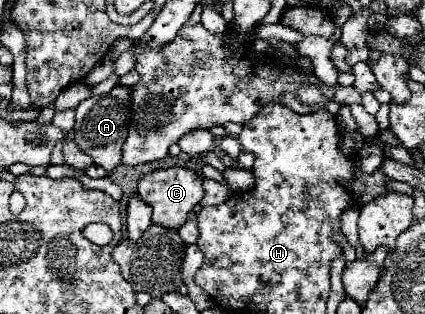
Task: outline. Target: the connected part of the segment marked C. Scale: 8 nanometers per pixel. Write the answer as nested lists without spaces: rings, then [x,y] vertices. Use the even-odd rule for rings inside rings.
[[[167,167],[157,169],[153,173],[147,173],[139,181],[139,197],[151,205],[153,209],[153,223],[167,227],[167,229],[179,229],[187,221],[187,213],[203,199],[203,185],[201,175],[187,167]]]

